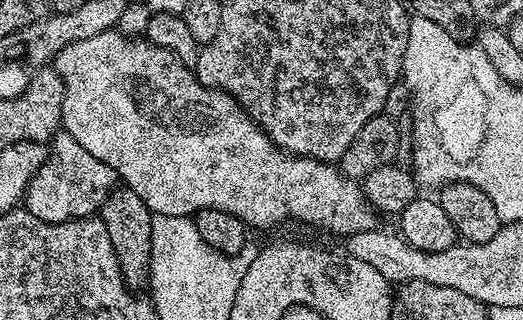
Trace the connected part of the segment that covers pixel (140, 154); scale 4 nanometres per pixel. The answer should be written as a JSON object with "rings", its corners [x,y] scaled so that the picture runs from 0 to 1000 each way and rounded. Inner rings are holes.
{"rings":[[[216,91],[203,103],[187,103],[187,116],[164,116],[164,128],[141,128],[141,141],[126,141],[126,153],[119,153],[119,166],[107,172],[103,216],[122,256],[120,406],[134,428],[141,428],[141,441],[149,441],[149,453],[172,466],[172,478],[180,478],[180,491],[187,491],[187,503],[203,503],[203,516],[210,516],[210,528],[222,534],[235,581],[256,591],[256,603],[264,603],[264,616],[272,616],[272,628],[279,628],[279,641],[289,653],[293,672],[367,678],[386,653],[413,650],[455,678],[476,713],[528,709],[533,697],[566,694],[583,697],[589,709],[606,709],[612,722],[629,722],[631,731],[652,734],[652,741],[721,719],[721,663],[704,638],[696,588],[683,563],[658,547],[648,519],[618,509],[606,497],[589,497],[581,484],[553,484],[551,475],[535,469],[528,444],[467,350],[467,338],[442,297],[432,294],[430,284],[413,284],[405,272],[386,266],[386,253],[379,253],[369,213],[354,209],[352,194],[340,175],[294,141],[279,116],[235,109],[229,94]]]}

